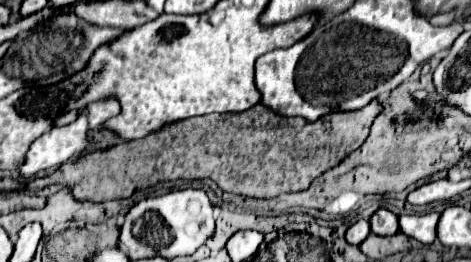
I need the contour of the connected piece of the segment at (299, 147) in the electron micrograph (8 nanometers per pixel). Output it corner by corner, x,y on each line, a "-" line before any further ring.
374,100
360,110
332,112
316,122
280,116
264,104
240,114
194,116
192,120
182,120
160,132
152,132
152,136
144,140
130,140
108,150
96,150
76,164
64,164
60,172
48,178
28,182
28,188
40,190
50,184
66,184
74,198
92,202
128,198
136,190
142,190
142,186
150,188
178,178
210,178
224,192
254,198
300,192
306,190
314,178
358,150
380,112
382,104

